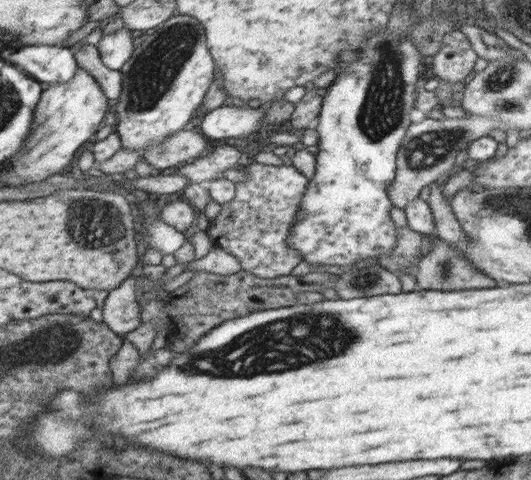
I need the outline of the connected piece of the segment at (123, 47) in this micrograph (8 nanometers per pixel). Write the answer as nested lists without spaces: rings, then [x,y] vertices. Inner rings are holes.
[[[126,26],[113,33],[106,33],[98,42],[97,49],[102,63],[111,70],[120,70],[132,57],[135,49],[132,42],[131,30]]]

